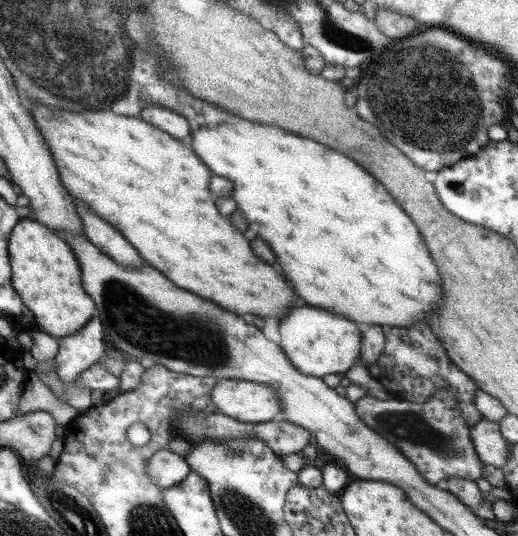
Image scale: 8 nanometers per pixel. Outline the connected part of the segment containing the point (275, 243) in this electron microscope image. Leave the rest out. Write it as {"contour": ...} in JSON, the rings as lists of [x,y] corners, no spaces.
{"contour":[[[234,116],[216,126],[200,125],[190,135],[198,159],[212,174],[230,180],[232,198],[244,212],[248,228],[270,246],[282,276],[306,305],[366,326],[408,327],[416,321],[427,324],[427,316],[440,298],[437,268],[416,225],[372,174],[319,142]]]}

